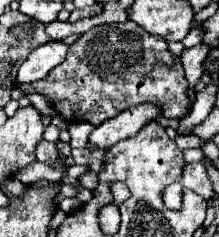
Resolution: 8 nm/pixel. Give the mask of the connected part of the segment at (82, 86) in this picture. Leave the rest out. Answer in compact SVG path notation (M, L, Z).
M132 21L90 29L70 45L66 59L54 67L46 79L18 89L26 95L44 95L54 107L56 115L64 121L88 121L94 127L120 111L142 103L158 105L162 117L166 119L182 119L192 107L180 57L174 57L168 51L164 39L150 35Z

